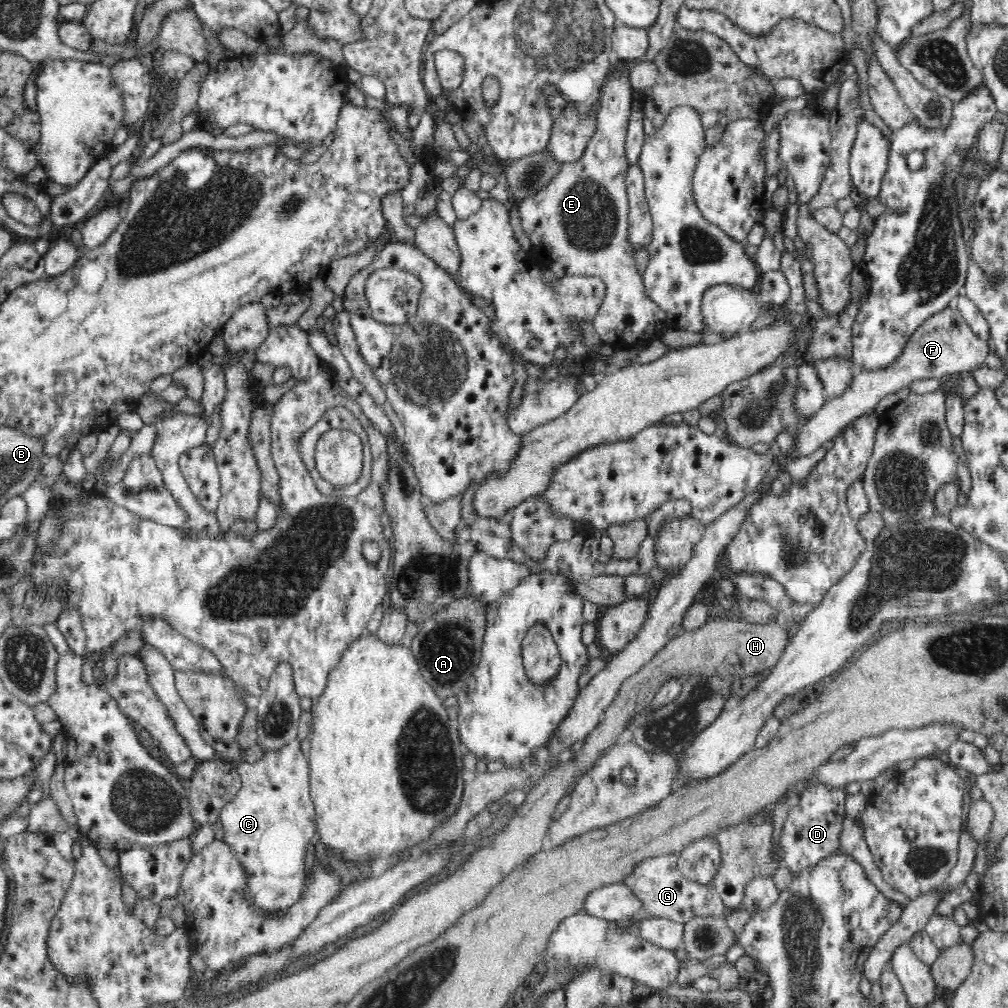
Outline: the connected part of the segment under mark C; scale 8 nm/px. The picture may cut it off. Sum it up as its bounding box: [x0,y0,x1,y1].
[219,738,317,917]

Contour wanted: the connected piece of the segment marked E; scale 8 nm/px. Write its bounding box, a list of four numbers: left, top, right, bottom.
[518,62,667,352]

